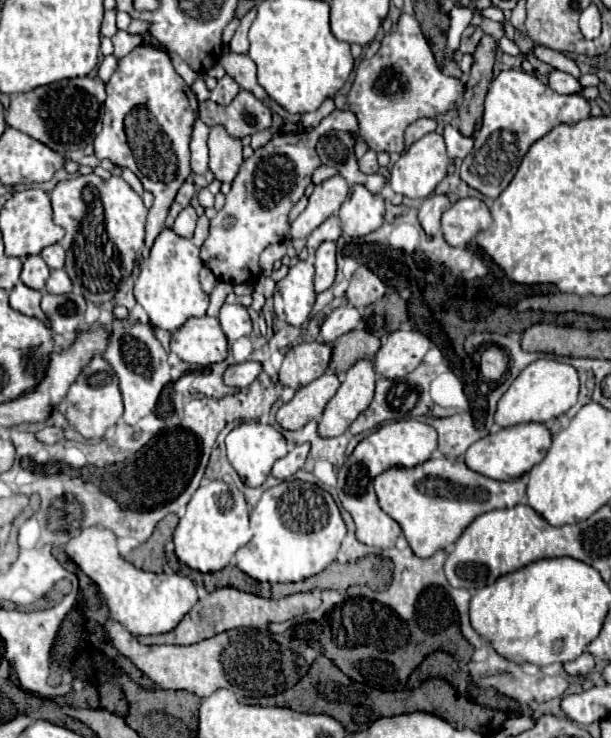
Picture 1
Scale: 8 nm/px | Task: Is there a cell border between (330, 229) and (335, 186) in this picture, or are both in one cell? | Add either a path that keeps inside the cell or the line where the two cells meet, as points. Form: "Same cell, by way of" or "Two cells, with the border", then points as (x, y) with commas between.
Two cells, with the border (305, 242), (308, 235), (324, 223), (328, 217), (337, 216)

